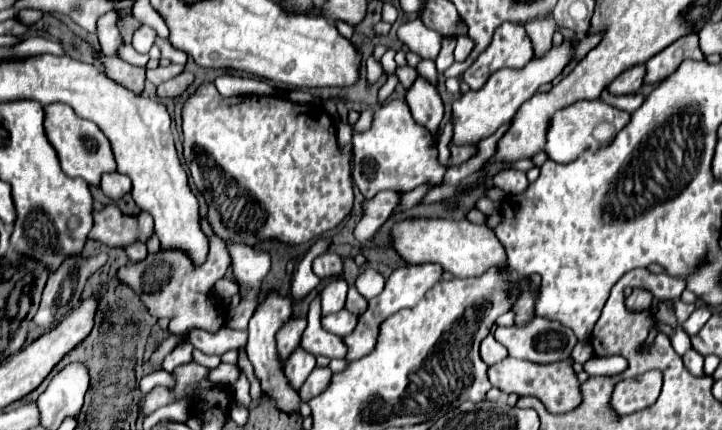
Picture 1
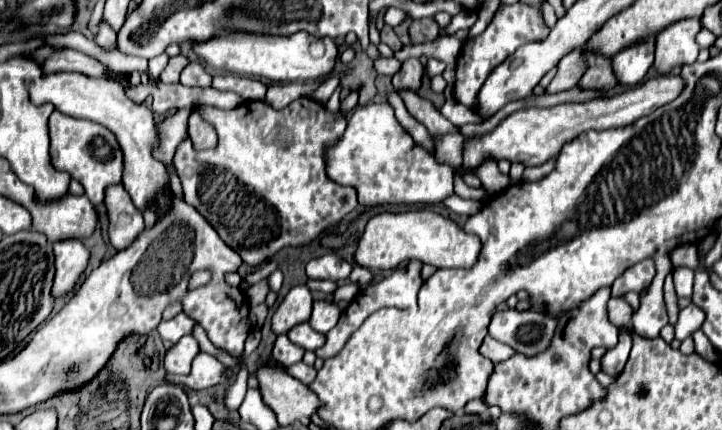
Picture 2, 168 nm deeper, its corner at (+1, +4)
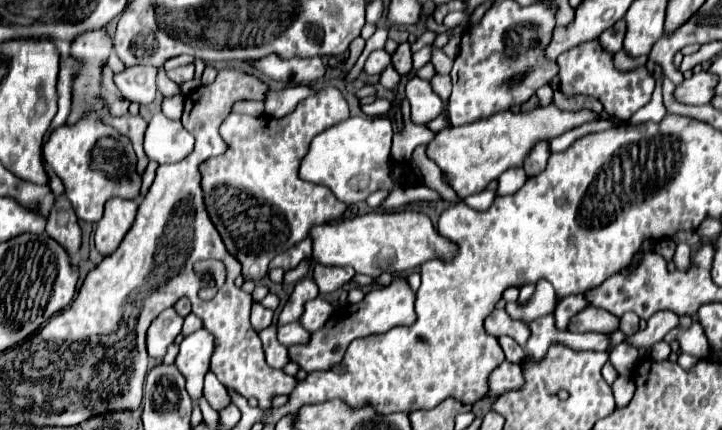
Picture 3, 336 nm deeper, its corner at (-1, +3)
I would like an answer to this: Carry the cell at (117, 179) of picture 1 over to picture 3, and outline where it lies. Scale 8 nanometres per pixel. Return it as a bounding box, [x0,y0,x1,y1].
[95,198,137,256]

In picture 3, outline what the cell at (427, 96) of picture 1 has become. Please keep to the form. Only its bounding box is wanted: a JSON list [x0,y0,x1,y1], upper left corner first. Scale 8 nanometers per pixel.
[393,42,413,76]

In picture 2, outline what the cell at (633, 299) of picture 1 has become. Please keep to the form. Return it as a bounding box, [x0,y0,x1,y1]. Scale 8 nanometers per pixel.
[607,297,633,327]

